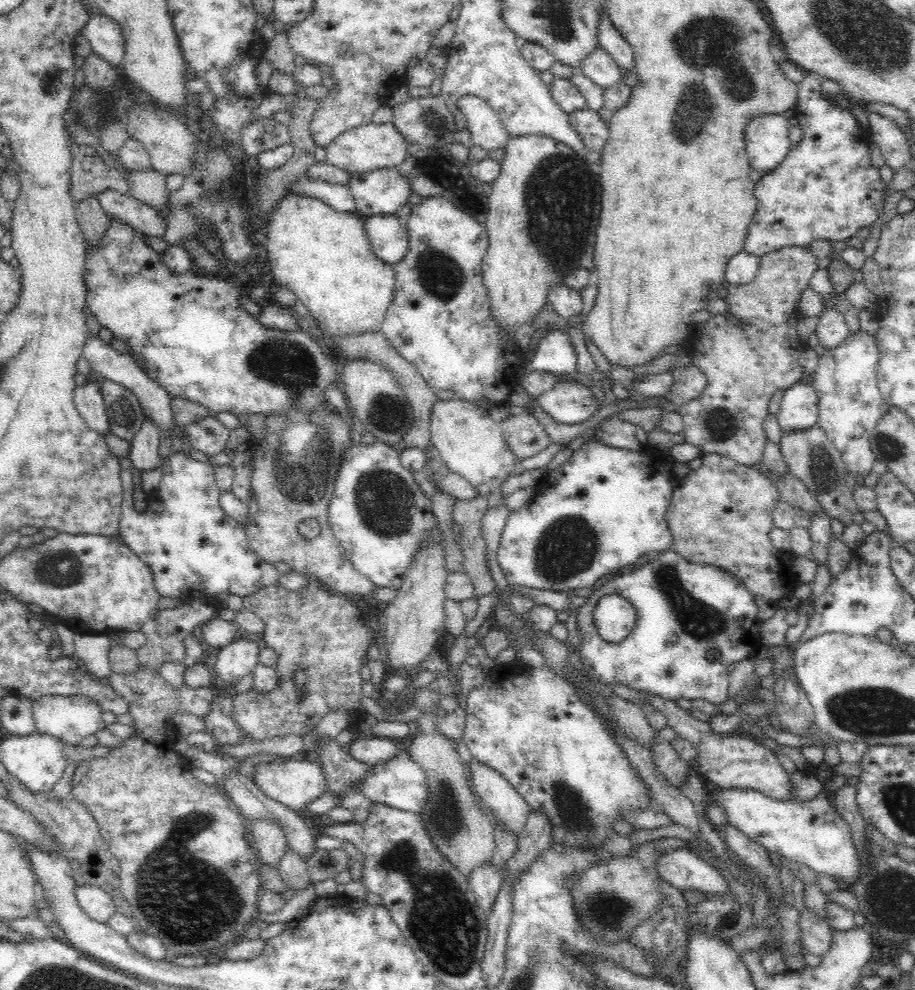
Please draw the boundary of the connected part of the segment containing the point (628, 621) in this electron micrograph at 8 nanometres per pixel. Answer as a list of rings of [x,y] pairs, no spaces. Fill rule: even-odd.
[[[602,596],[594,608],[593,623],[604,640],[617,643],[636,626],[636,610],[622,596]]]

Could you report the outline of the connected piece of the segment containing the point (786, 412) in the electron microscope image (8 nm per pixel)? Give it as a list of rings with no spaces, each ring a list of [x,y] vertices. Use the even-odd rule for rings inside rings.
[[[800,382],[784,389],[777,421],[783,432],[817,426],[819,396],[811,382]]]

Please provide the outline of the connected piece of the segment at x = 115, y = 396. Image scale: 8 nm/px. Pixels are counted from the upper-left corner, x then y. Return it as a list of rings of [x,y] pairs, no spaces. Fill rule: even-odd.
[[[108,379],[104,380],[101,393],[109,432],[130,441],[144,422],[144,410],[137,396],[123,385]]]

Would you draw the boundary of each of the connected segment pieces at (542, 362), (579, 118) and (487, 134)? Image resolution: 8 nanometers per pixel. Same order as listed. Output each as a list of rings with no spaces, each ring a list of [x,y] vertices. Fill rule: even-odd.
[[[552,330],[544,336],[534,352],[530,369],[550,374],[574,373],[577,352],[570,337],[562,331]]]
[[[584,107],[583,110],[572,112],[569,115],[569,122],[584,141],[586,150],[601,151],[604,148],[609,138],[609,128],[597,112]]]
[[[464,96],[458,100],[459,110],[465,115],[474,145],[491,152],[507,145],[508,132],[498,114],[476,96]]]

